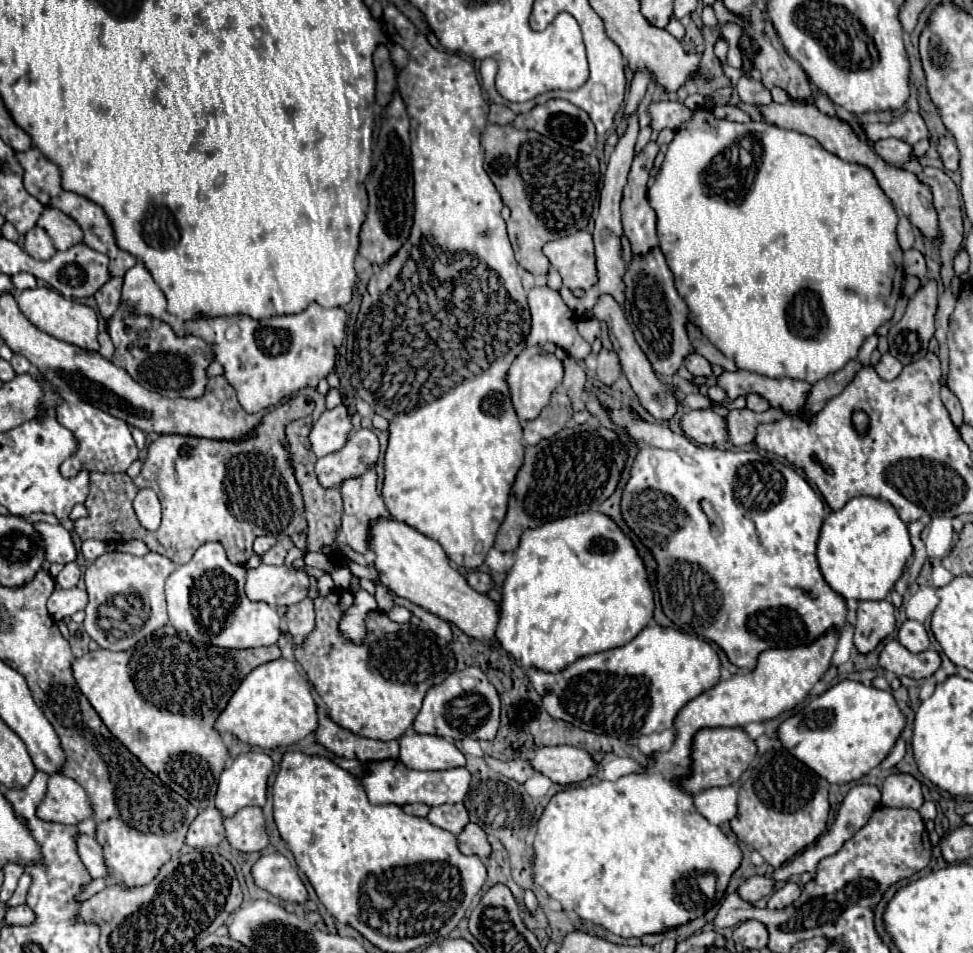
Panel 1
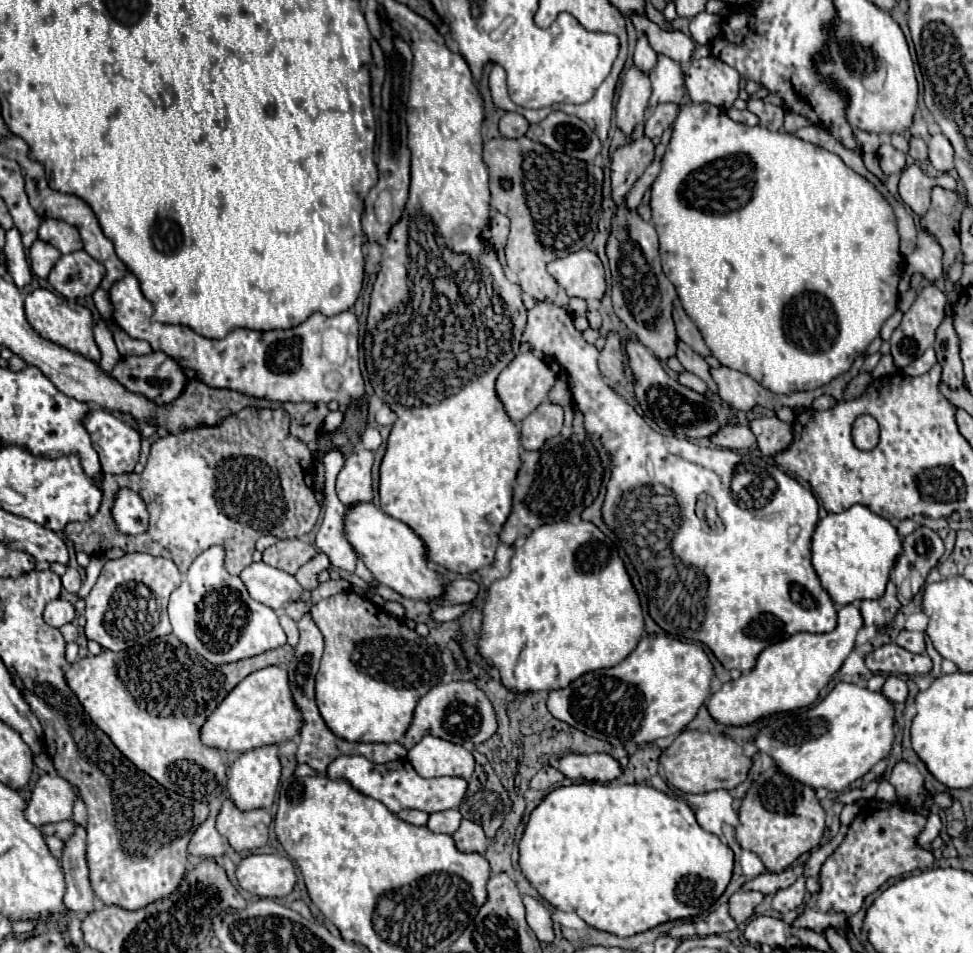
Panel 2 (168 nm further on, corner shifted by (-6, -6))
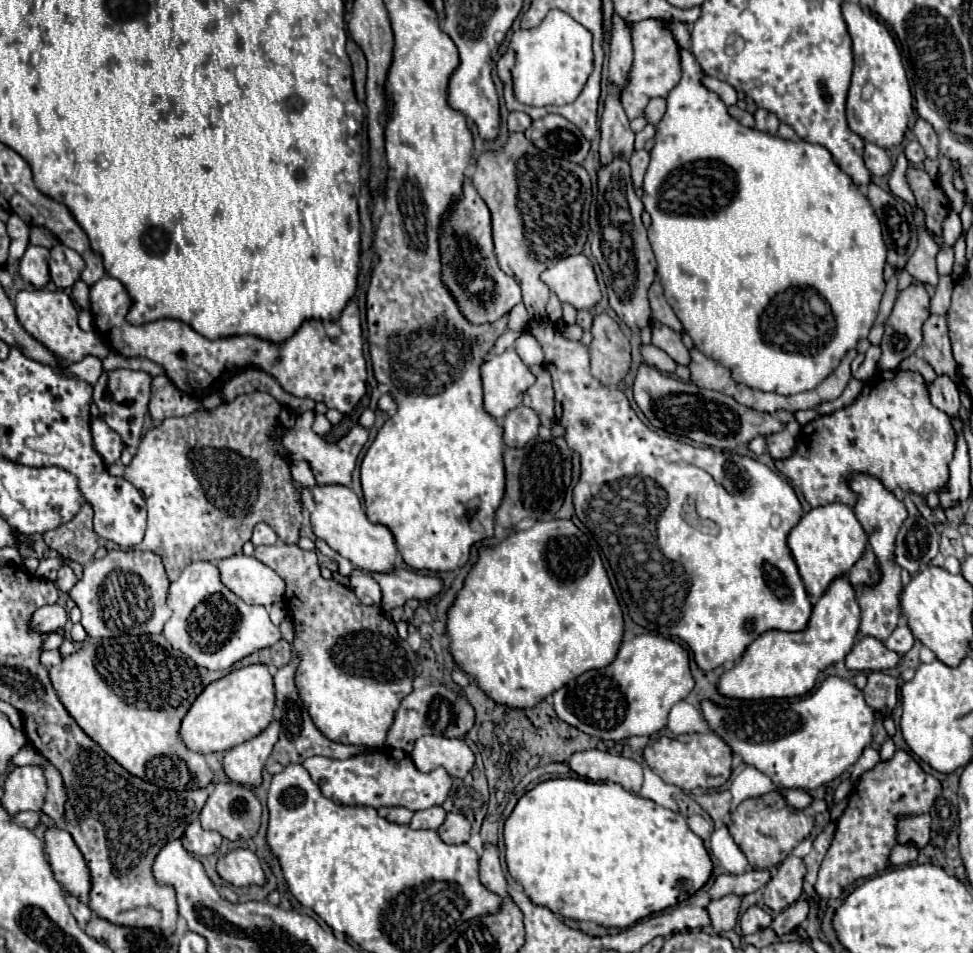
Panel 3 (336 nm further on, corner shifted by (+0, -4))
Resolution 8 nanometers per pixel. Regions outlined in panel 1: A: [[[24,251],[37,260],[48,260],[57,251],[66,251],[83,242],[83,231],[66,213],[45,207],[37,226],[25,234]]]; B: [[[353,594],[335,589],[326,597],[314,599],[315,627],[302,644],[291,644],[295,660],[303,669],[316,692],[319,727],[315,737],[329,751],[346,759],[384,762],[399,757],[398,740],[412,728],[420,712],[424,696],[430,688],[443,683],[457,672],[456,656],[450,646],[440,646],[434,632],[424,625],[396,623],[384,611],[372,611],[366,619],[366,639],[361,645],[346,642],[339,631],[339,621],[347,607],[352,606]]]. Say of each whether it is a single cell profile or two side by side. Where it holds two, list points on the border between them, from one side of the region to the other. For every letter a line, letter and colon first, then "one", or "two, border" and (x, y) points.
A: two, border (37, 226), (49, 236), (57, 250)
B: two, border (316, 695), (327, 706), (329, 716), (347, 730), (367, 738), (397, 740)

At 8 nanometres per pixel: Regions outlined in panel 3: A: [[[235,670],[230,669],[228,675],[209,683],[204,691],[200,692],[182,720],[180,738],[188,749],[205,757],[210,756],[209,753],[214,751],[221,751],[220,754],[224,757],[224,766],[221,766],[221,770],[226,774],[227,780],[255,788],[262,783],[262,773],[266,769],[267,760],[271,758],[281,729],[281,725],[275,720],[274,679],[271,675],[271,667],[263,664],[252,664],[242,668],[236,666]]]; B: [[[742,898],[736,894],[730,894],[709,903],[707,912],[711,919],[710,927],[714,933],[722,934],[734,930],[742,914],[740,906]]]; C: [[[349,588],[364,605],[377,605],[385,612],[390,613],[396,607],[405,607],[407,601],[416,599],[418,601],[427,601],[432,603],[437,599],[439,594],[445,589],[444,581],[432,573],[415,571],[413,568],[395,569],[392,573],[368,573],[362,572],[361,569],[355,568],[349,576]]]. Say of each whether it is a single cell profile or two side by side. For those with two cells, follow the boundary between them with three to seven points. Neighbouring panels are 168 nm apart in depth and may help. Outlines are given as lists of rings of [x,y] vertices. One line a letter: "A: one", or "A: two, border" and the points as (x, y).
A: two, border (274, 719), (257, 735), (232, 746), (222, 753)
B: one
C: two, border (371, 573), (371, 576), (380, 588), (380, 606)

